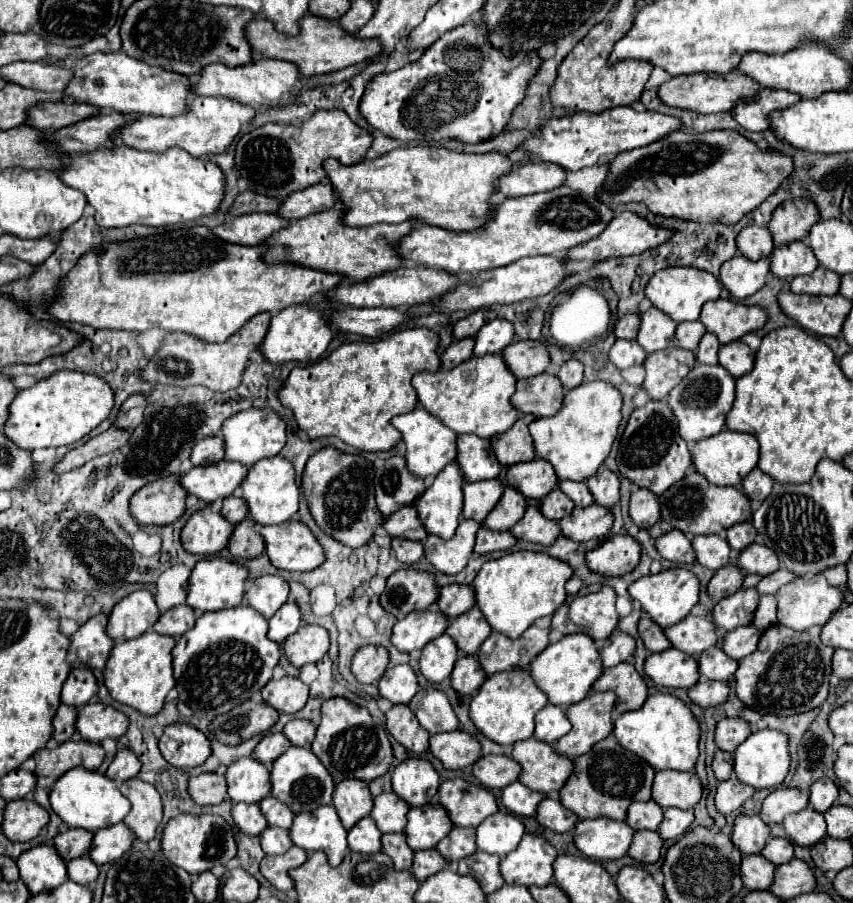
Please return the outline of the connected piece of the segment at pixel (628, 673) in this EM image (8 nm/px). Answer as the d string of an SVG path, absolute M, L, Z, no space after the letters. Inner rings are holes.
M623 662L613 668L605 668L595 680L593 690L609 690L617 694L615 712L623 714L627 710L637 710L647 698L647 686L643 678L635 672L631 662Z

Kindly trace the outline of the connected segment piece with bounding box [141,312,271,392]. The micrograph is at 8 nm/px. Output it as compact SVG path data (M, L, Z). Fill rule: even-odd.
M263 312L253 316L237 334L233 334L225 342L205 342L197 340L191 334L169 334L163 346L159 348L157 356L149 360L149 364L141 370L141 376L149 382L159 382L159 384L173 384L173 386L191 386L191 384L201 384L207 386L215 392L227 392L231 388L237 388L241 384L249 352L257 350L269 330L269 320L271 314Z

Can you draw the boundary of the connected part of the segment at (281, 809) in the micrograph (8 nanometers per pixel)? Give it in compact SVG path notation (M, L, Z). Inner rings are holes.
M267 796L259 806L261 806L261 812L265 814L269 826L279 826L285 830L291 826L293 812L287 806L283 806L279 800L275 800L273 796Z

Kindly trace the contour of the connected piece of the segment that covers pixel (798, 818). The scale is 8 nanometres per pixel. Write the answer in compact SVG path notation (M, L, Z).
M811 806L805 808L803 812L787 816L783 820L783 828L797 846L807 846L807 848L811 848L827 834L823 814L815 812Z

